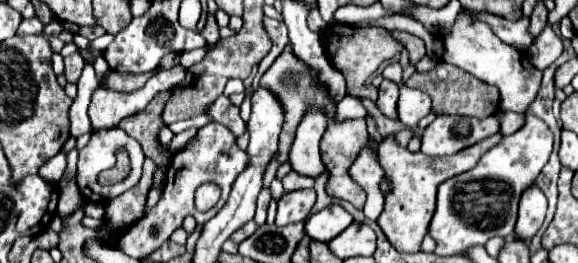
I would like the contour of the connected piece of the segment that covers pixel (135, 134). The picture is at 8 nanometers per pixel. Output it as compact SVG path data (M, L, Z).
M158 92L142 112L126 116L118 124L126 134L130 134L132 138L136 138L142 144L142 150L148 158L152 158L156 164L164 164L164 166L170 164L172 154L170 152L160 152L160 148L158 148L160 146L158 128L164 126L160 114L162 114L168 98L170 98L170 92Z

